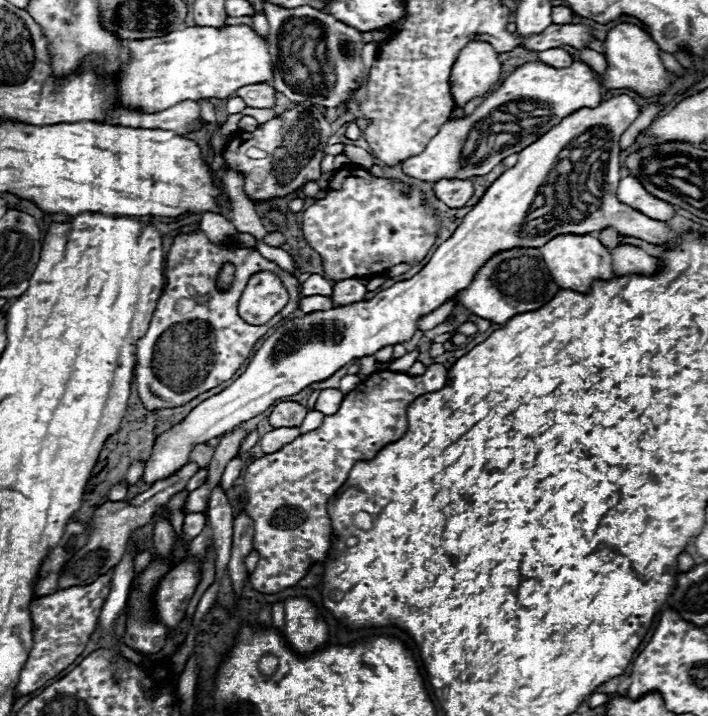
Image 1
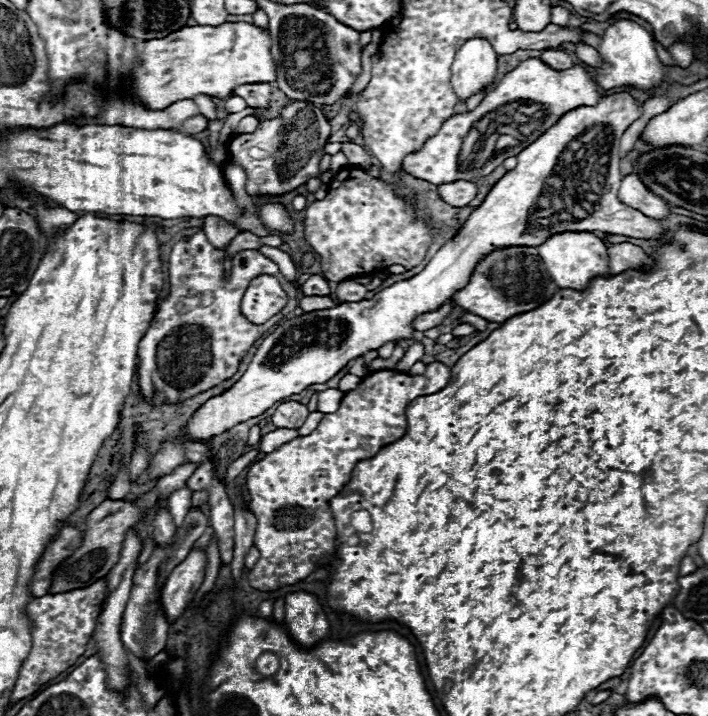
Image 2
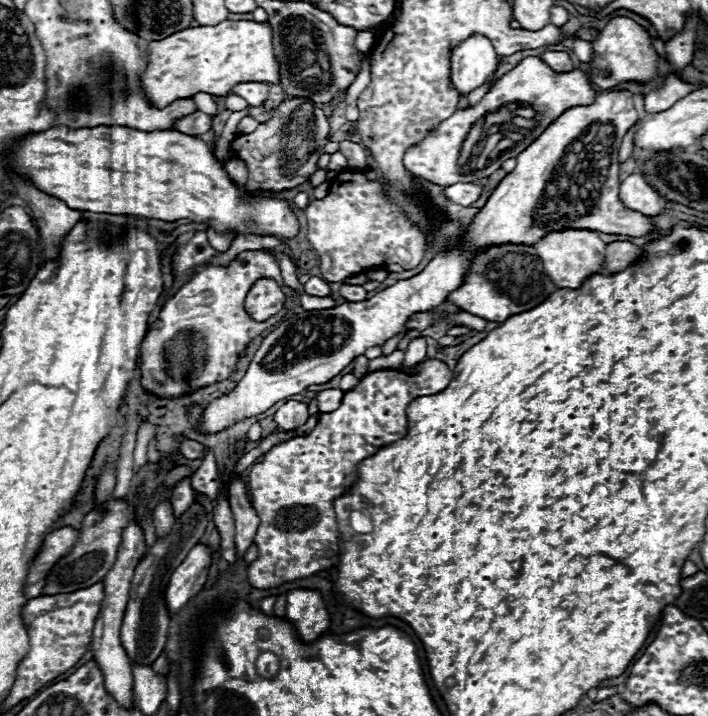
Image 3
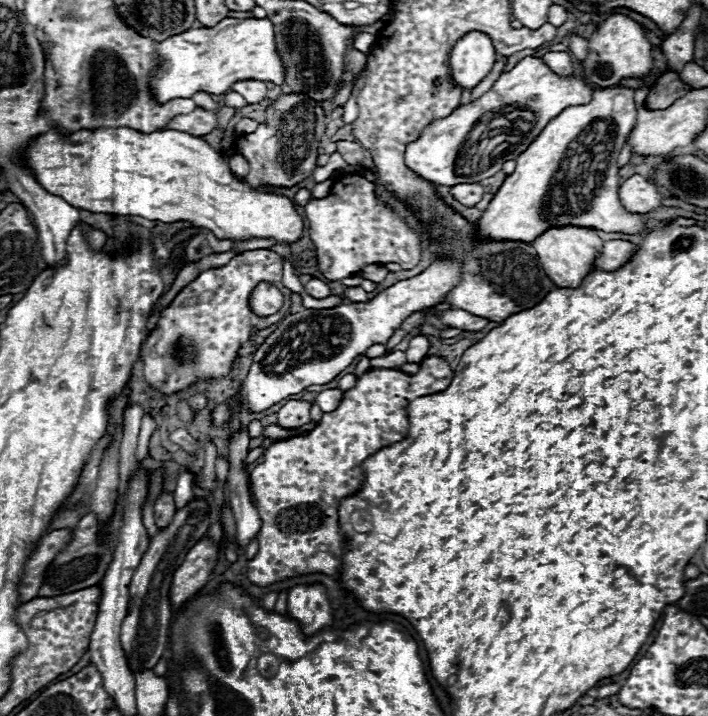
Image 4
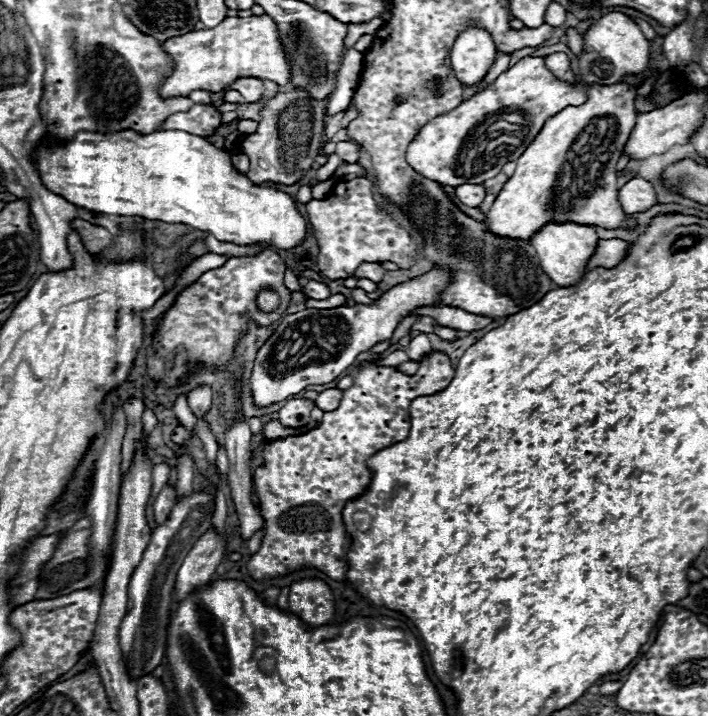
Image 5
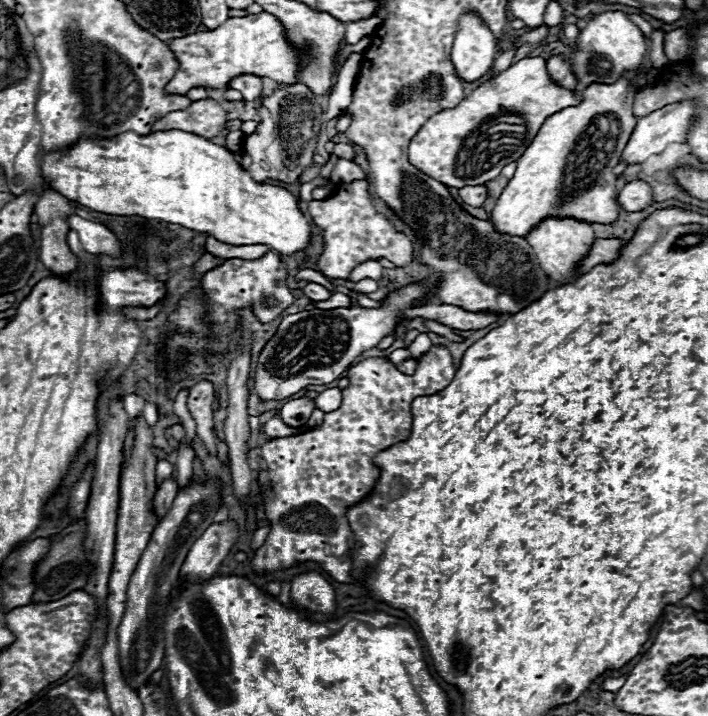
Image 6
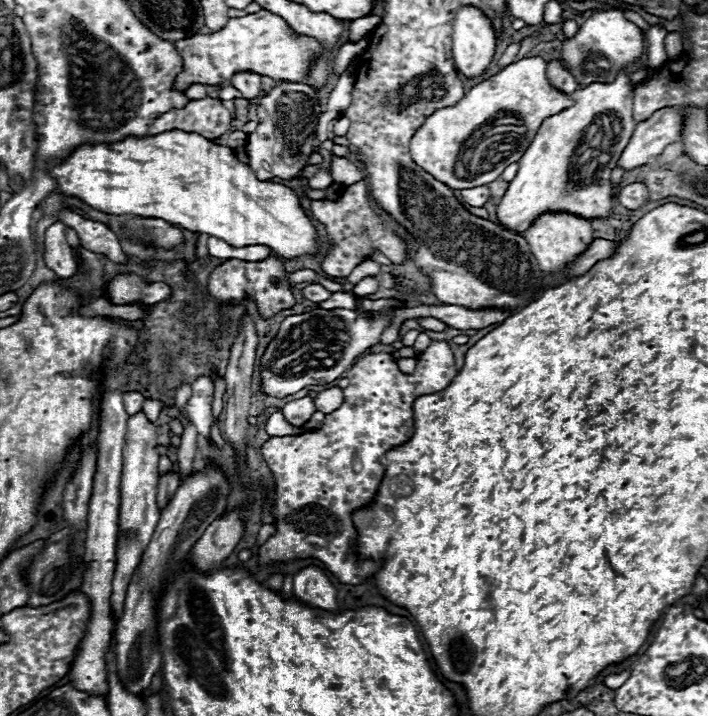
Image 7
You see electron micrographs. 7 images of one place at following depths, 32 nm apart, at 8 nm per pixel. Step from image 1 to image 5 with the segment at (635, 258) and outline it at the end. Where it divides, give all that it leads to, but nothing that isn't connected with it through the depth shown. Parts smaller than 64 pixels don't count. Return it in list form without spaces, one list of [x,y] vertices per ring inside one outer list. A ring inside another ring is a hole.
[[[614,238],[614,240],[598,240],[598,246],[596,246],[592,258],[588,260],[586,270],[592,270],[596,266],[604,266],[604,268],[616,266],[624,258],[628,246],[630,246],[628,242],[618,240],[618,238]]]

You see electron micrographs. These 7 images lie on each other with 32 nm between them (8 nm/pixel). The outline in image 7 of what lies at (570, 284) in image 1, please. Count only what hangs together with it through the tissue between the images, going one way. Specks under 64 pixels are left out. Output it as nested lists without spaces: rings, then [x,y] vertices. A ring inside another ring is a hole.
[[[544,212],[528,226],[528,230],[522,236],[530,244],[530,250],[534,252],[540,268],[544,272],[554,272],[586,250],[586,246],[592,242],[592,228],[590,222],[582,216],[566,212]]]

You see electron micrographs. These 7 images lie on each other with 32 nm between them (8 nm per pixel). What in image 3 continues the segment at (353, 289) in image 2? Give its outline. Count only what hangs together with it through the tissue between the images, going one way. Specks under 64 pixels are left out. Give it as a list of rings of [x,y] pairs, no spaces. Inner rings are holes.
[[[344,284],[340,288],[340,296],[348,302],[362,302],[366,300],[366,290],[362,286],[352,286],[352,284]]]

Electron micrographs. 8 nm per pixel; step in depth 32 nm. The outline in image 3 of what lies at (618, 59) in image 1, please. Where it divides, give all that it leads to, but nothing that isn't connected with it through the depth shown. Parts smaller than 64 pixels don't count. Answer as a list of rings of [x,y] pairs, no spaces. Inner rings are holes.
[[[614,16],[608,20],[608,24],[596,34],[596,40],[592,42],[594,58],[588,64],[588,78],[602,90],[614,88],[624,80],[638,80],[640,84],[648,84],[658,72],[656,72],[656,52],[650,42],[650,34],[636,24],[630,18]],[[594,70],[594,76],[592,76]]]

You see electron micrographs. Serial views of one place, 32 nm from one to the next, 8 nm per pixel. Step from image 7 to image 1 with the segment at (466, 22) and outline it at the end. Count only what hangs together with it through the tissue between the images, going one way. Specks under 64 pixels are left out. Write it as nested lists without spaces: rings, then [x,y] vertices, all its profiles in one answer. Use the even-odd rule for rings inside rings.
[[[470,40],[458,60],[452,64],[450,88],[458,106],[464,106],[476,96],[484,96],[494,88],[500,78],[498,52],[482,40]]]

